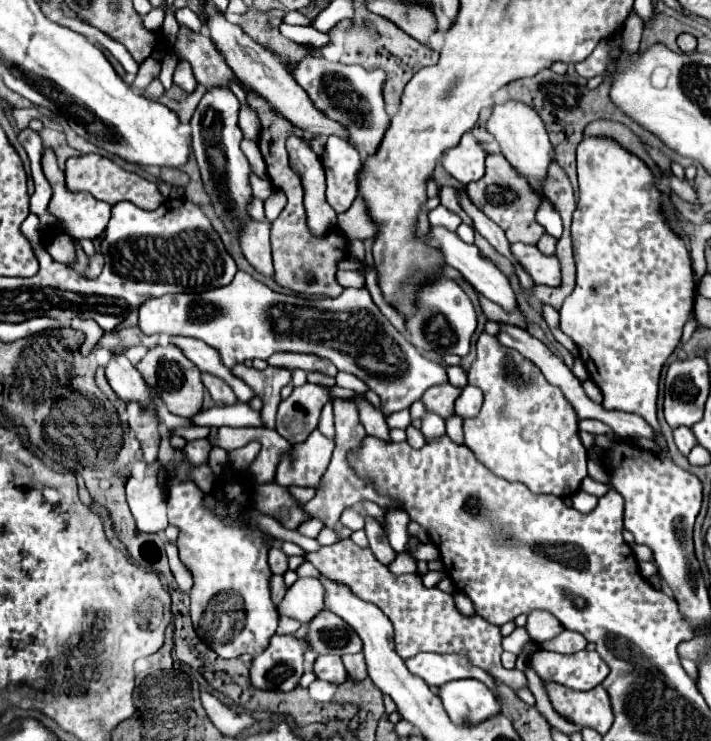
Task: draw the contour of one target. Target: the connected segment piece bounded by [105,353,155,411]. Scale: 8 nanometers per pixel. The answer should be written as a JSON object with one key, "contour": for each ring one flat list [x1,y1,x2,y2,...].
{"contour":[[115,353,111,355,107,367,105,367,105,377,109,381,109,385,113,387,113,391,123,399,143,399,143,403,147,403,153,411,155,405,149,399,149,389,141,377,141,373,135,369,135,365,123,355,123,353]]}

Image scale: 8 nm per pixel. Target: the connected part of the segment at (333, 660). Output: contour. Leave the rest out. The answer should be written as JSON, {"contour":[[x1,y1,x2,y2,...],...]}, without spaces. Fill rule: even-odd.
{"contour":[[321,655,321,657,317,657,313,671,319,679,335,683,335,685,341,685,341,683,347,681,347,671,345,671,345,665,343,665,339,655]]}

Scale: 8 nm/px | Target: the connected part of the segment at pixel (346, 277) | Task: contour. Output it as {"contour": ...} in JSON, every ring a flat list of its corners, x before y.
{"contour":[[339,271,339,285,363,289,365,281,363,281,363,275,359,275,357,271]]}

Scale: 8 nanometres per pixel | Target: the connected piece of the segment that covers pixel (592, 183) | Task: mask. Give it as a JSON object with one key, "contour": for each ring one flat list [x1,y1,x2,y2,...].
{"contour":[[583,139,577,149,577,173,579,173,579,203,573,213,573,225,571,225,571,239,573,239,573,257,577,265,577,283,573,293,563,301,561,307,561,329,565,335,569,335,575,345,579,347,579,355,591,375,591,379,597,383,597,387,603,393,603,407,605,409,615,409,615,411,625,411,625,413,635,413,643,417,655,431,659,431,659,421,655,415,655,403,657,403,657,383,659,383,659,373,661,367,665,365,667,357,675,351,683,325,689,319,689,313,693,309,693,271,691,271,691,259,685,249,683,239,679,239,665,223,663,213,661,213,661,193,655,187,655,177,649,171,649,167,637,159,635,155,627,153,621,149,613,139]]}

